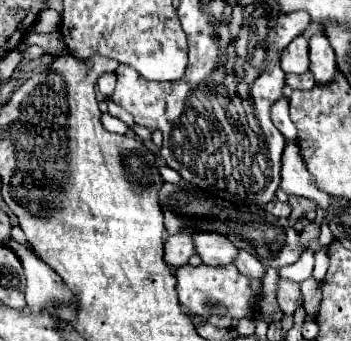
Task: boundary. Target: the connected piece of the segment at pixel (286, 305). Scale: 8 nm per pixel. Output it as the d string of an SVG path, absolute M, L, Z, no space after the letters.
M279 278L279 282L277 282L277 302L279 302L279 308L281 308L281 312L283 314L293 314L301 304L303 304L303 300L301 300L301 290L299 290L299 286L295 286L295 282L291 282L291 280L283 280L283 278Z

